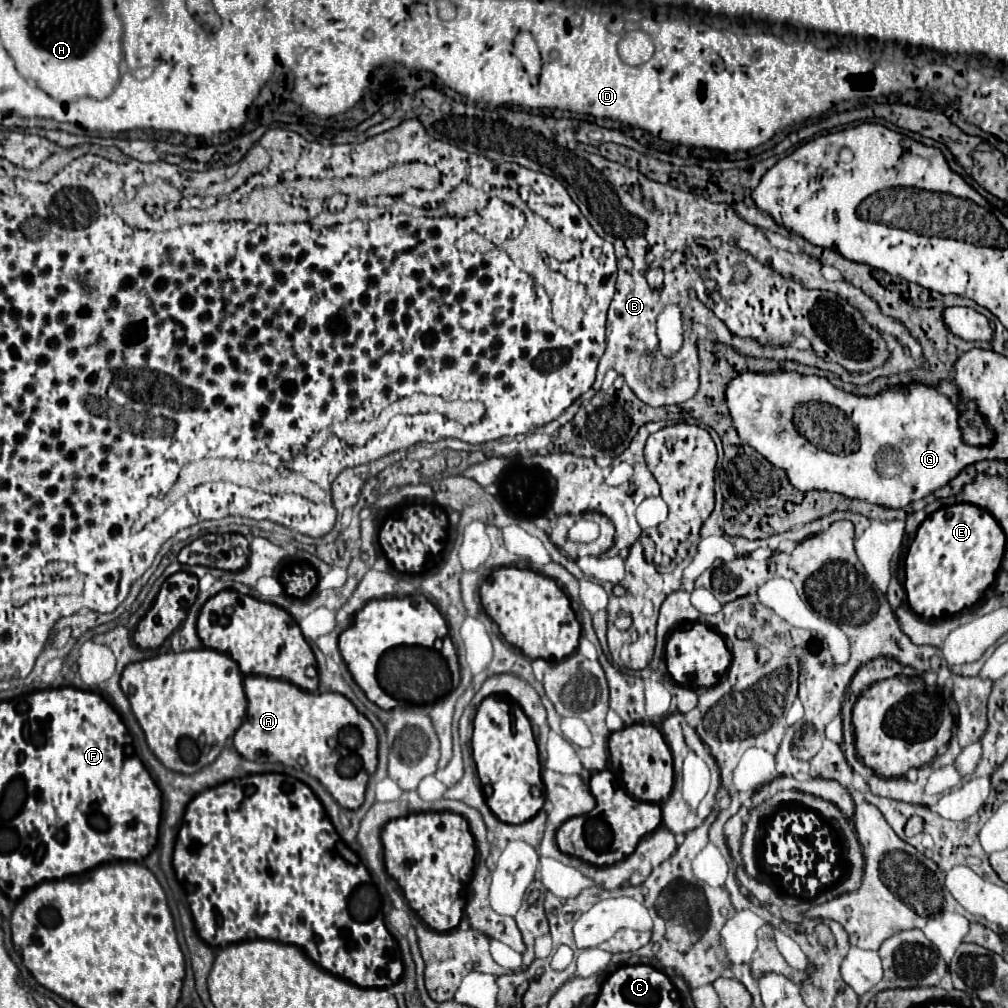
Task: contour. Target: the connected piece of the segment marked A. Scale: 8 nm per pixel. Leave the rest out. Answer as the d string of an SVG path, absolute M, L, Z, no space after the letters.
M247 675L246 721L234 733L234 749L256 763L282 763L318 779L344 809L358 809L370 775L378 765L378 739L372 723L340 693L308 693L296 685Z

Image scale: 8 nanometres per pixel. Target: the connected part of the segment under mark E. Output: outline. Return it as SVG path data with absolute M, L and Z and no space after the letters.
M958 503L934 511L916 531L906 555L906 599L912 611L924 619L944 613L956 615L972 607L994 581L1004 555L1004 531L996 519L968 503Z

